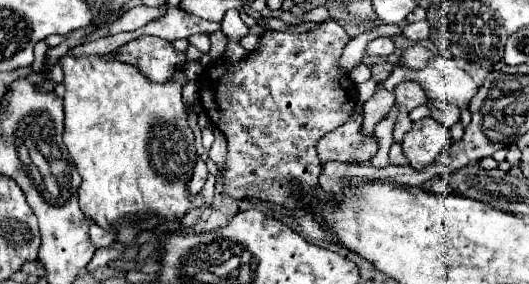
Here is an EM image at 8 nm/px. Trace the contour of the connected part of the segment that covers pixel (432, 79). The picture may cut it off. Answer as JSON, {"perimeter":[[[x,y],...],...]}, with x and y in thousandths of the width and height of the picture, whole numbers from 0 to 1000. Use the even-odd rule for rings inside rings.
{"perimeter":[[[824,197],[798,246],[749,239],[726,289],[718,289],[715,317],[745,324],[745,310],[767,282],[794,289],[813,352],[854,359],[866,380],[881,380],[888,366],[888,345],[896,345],[896,331],[904,324],[904,303],[892,268],[866,239],[854,204],[836,197]]]}

